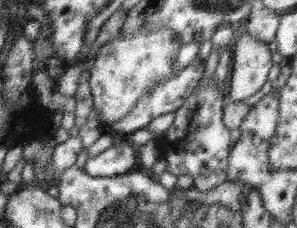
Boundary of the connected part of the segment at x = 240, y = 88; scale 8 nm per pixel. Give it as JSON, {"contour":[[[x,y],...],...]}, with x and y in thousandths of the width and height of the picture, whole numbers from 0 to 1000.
{"contour":[[[828,145],[805,158],[781,246],[781,342],[761,443],[828,447],[882,390],[919,272],[902,193]]]}

